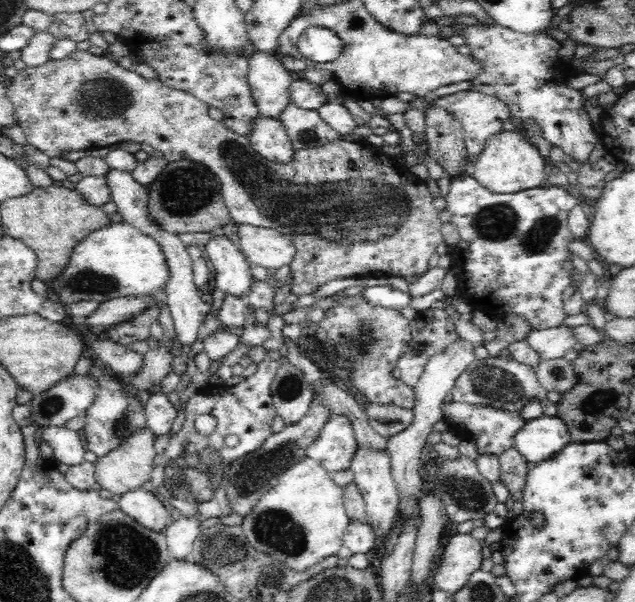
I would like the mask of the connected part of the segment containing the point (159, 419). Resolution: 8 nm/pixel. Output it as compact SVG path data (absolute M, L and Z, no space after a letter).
M162 391L153 392L146 396L143 404L145 414L147 414L146 428L155 435L169 434L177 415L176 402L173 396L164 394Z

